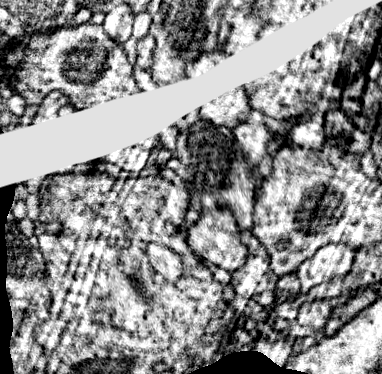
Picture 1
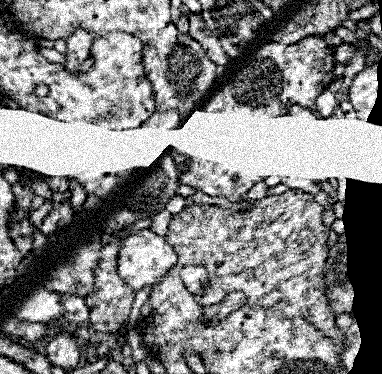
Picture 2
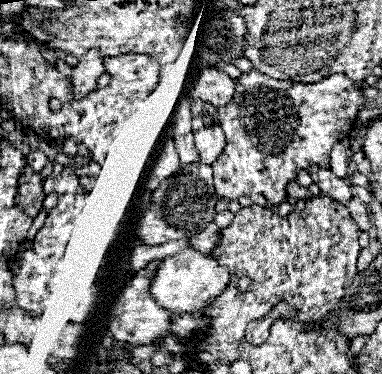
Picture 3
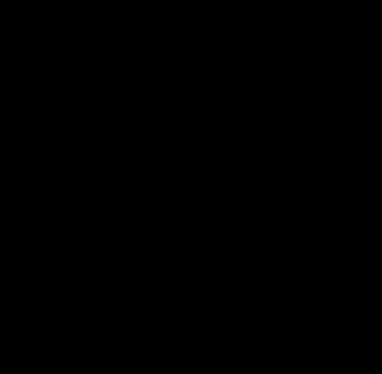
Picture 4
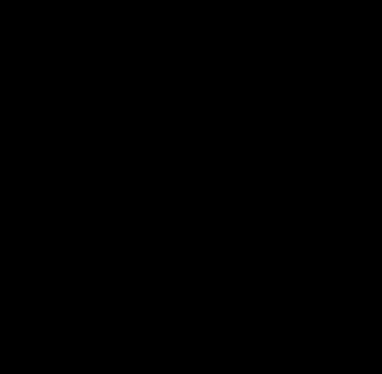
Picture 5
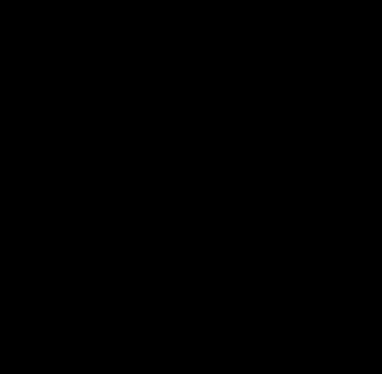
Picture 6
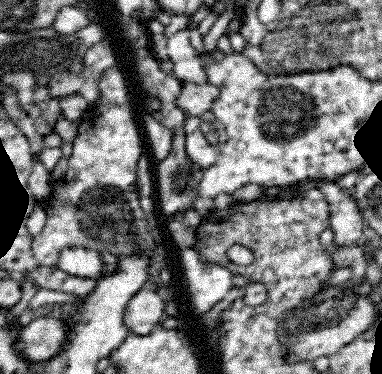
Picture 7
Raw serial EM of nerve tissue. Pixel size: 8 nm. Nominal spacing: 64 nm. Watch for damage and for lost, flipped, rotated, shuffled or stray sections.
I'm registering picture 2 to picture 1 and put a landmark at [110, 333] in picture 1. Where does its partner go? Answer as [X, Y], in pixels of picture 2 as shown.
[276, 335]

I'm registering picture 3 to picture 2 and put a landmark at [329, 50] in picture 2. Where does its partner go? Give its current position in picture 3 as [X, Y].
[350, 94]

